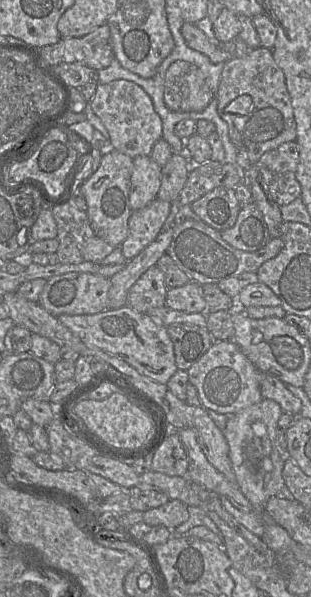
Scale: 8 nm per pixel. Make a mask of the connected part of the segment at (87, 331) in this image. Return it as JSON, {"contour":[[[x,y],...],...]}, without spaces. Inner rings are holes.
{"contour":[[[125,305],[117,309],[106,309],[96,314],[62,314],[57,318],[87,346],[101,349],[123,359],[141,374],[159,383],[166,384],[178,369],[167,327],[147,313],[136,312]]]}

